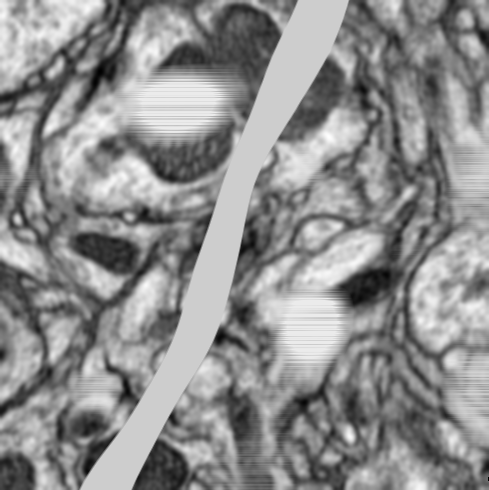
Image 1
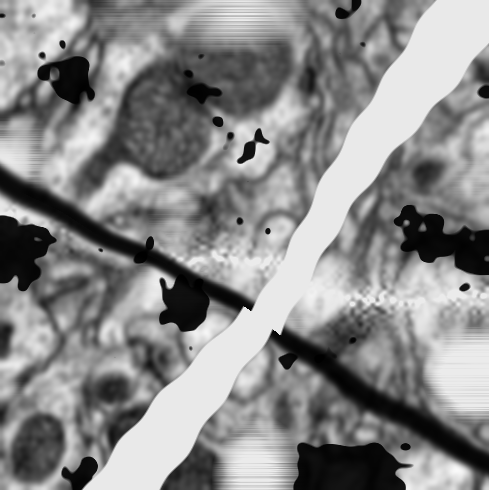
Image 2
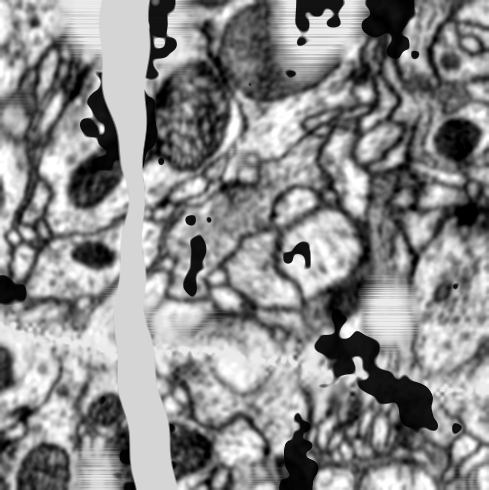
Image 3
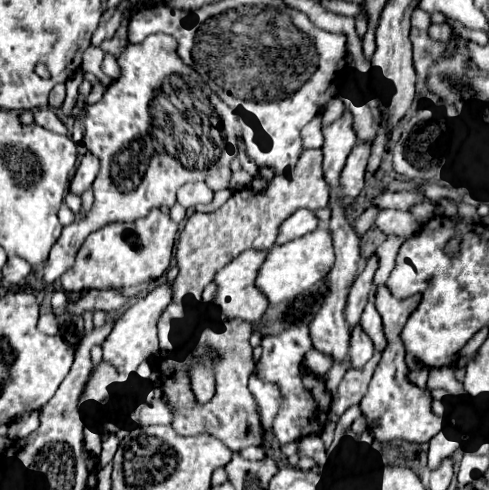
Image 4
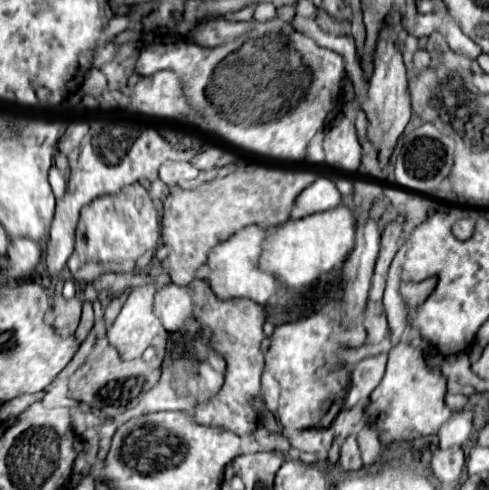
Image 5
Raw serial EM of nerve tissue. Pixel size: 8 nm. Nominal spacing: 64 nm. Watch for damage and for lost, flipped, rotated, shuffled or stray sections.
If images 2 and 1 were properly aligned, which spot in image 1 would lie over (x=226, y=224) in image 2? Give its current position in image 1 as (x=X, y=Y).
(x=263, y=233)

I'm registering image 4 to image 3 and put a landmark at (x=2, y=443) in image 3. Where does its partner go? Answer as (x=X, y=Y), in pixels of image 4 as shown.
(x=11, y=439)

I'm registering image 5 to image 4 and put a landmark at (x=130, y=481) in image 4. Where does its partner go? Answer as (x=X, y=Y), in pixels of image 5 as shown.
(x=131, y=466)

